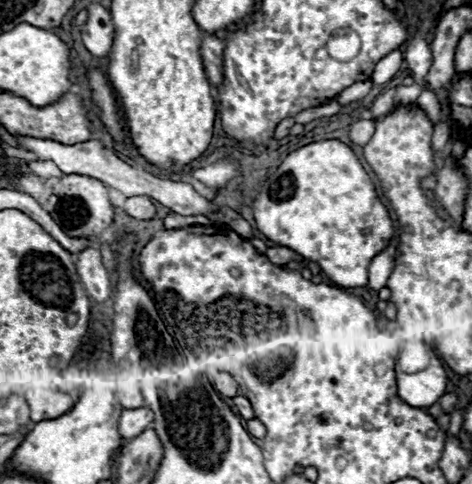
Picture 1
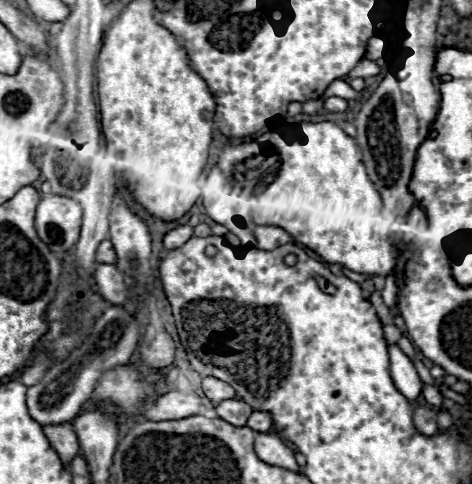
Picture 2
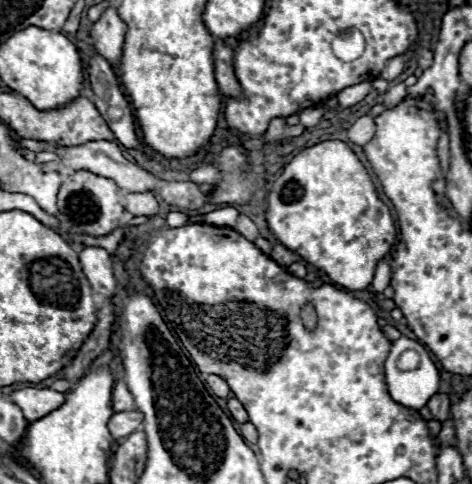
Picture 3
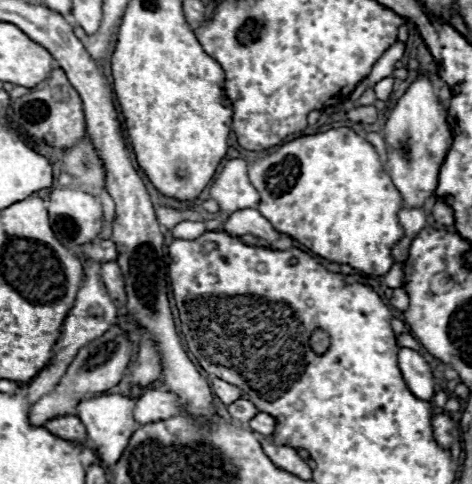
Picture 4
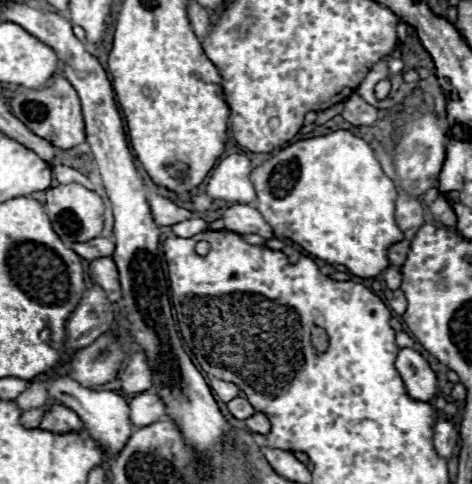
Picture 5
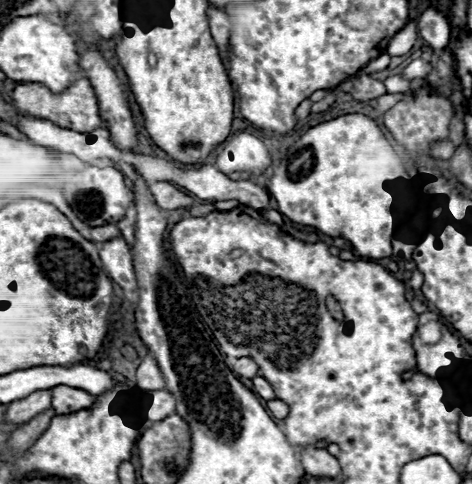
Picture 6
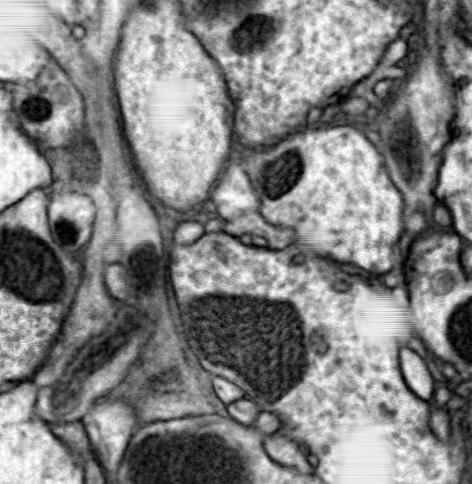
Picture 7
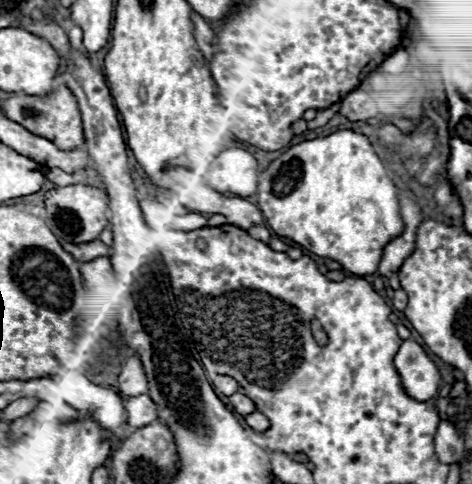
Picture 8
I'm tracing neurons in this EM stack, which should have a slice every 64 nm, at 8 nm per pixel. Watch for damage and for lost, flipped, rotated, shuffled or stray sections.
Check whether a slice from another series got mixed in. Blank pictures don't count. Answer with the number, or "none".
none

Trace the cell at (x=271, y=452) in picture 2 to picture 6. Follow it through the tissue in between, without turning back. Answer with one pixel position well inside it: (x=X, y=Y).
(x=318, y=463)

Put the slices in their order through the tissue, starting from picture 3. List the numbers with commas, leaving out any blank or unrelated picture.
3, 1, 6, 8, 5, 4, 7, 2

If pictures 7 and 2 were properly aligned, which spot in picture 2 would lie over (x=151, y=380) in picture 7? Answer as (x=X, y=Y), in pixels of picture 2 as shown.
(x=139, y=380)

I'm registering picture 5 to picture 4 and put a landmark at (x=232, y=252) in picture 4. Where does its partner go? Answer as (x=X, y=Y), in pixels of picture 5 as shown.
(x=232, y=252)

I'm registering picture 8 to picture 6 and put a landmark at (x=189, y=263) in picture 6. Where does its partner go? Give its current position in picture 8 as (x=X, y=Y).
(x=173, y=274)

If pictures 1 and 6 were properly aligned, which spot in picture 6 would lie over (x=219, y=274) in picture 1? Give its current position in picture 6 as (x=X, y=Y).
(x=243, y=256)

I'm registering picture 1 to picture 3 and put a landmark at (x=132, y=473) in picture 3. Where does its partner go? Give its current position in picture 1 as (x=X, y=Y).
(x=138, y=473)

